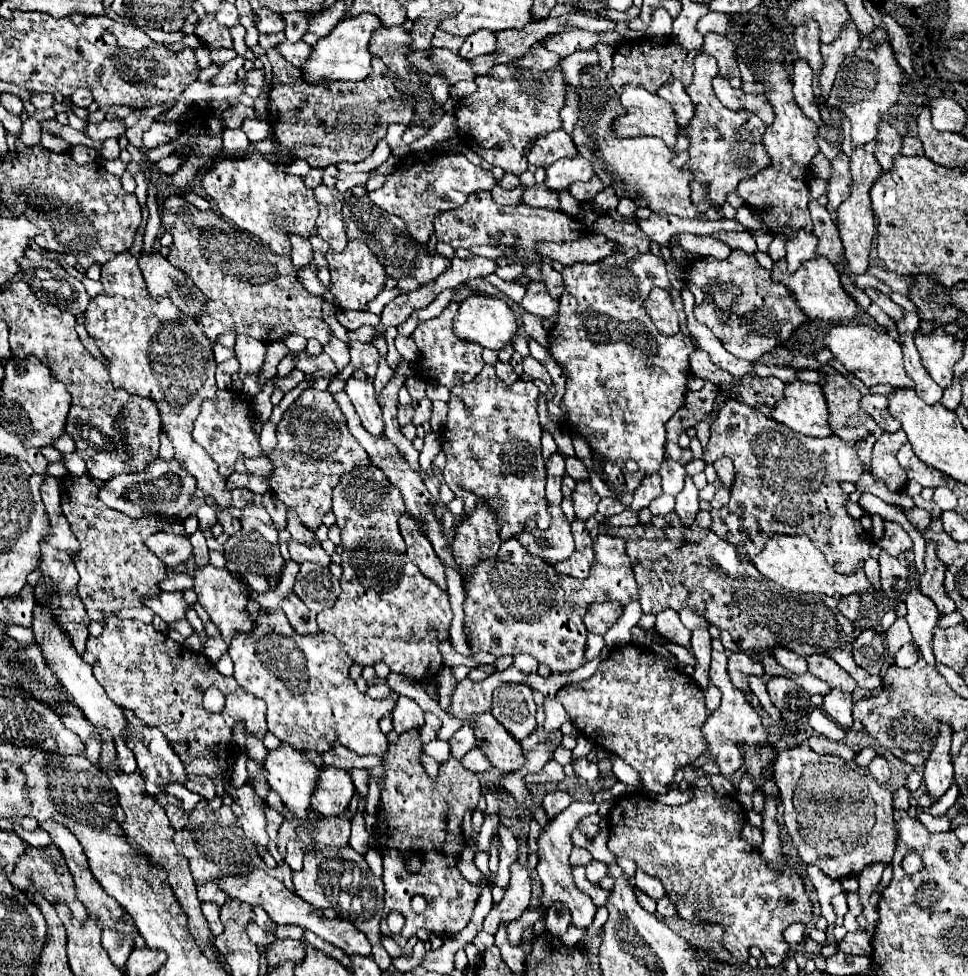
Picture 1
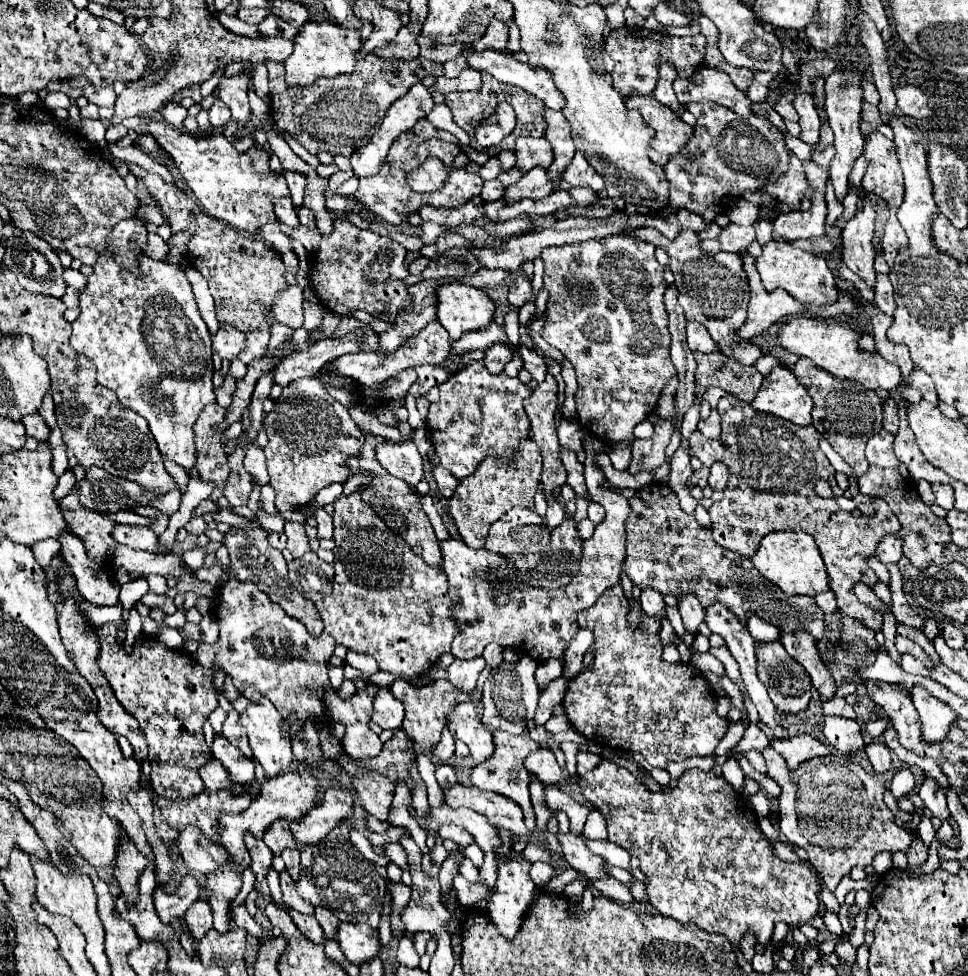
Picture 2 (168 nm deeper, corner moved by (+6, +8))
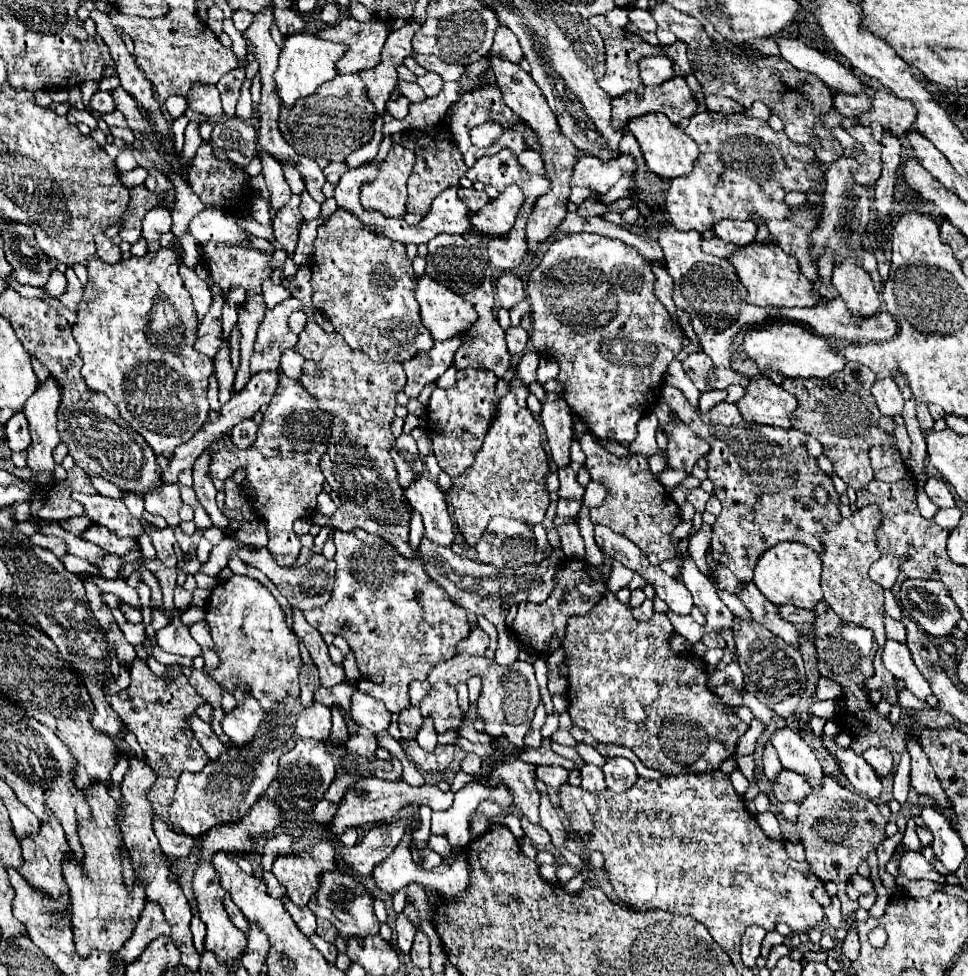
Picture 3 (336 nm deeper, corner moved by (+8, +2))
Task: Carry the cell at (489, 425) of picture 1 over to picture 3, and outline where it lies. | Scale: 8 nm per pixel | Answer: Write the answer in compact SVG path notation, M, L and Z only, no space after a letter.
M461 369L457 371L457 385L453 389L435 389L427 405L427 437L433 443L433 453L441 469L449 477L461 477L473 463L485 433L497 417L499 401L495 397L497 377L491 371Z

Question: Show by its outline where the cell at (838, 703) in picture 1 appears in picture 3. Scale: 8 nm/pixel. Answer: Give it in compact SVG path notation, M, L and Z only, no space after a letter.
M827 721L823 727L823 735L821 735L821 743L823 747L831 753L833 759L839 761L841 771L845 773L845 777L851 781L851 785L863 793L869 799L877 799L881 795L881 781L875 775L873 767L865 763L863 757L855 755L855 751L851 747L839 747L833 739L835 735L841 731L841 725L837 721Z

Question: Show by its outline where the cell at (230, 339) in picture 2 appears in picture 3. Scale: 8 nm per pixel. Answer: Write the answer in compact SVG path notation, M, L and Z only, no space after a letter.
M213 299L211 309L207 311L207 315L203 317L203 321L199 323L199 337L195 343L195 349L207 357L215 357L219 353L221 347L221 339L223 339L223 329L221 329L221 307L223 307L225 299Z

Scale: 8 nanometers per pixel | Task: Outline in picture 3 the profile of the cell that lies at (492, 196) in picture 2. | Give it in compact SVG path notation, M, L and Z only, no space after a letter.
M459 189L459 197L467 203L471 211L479 211L491 201L485 191L475 191L475 189Z

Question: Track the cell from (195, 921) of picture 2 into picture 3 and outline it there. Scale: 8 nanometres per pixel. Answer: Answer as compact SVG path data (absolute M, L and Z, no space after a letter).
M195 915L193 919L191 919L191 933L193 933L193 943L195 943L195 949L199 951L199 953L203 953L203 949L205 949L205 945L203 945L203 941L205 941L205 923L201 921L201 917L199 915Z

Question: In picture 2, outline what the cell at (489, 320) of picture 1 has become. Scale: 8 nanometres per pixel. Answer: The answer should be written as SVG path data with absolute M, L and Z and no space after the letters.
M445 283L435 287L435 297L437 321L447 329L451 339L459 339L467 331L485 329L493 321L495 305L477 287Z

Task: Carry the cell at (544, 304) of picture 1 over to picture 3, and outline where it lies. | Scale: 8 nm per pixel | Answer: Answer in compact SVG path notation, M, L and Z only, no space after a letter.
M513 273L499 275L497 293L499 293L499 303L501 303L503 309L511 309L513 305L517 305L517 303L527 299L523 281L517 275L513 275Z

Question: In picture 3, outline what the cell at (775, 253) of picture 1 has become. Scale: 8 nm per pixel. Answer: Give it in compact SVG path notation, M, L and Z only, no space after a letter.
M727 219L727 221L715 223L713 231L721 239L725 239L729 243L739 243L739 245L749 245L757 237L757 225L753 221L731 221L731 219Z

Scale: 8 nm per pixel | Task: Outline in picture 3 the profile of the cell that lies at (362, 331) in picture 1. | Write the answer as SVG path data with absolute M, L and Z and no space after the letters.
M301 265L287 285L287 289L301 299L307 315L307 323L299 335L295 351L299 351L305 359L327 365L319 365L321 375L303 373L299 381L307 387L307 391L311 391L311 395L315 395L315 399L319 399L319 407L331 411L331 419L335 419L331 443L321 459L321 471L341 499L341 509L337 509L331 517L319 517L317 525L331 525L343 531L361 527L367 533L375 533L391 541L403 557L421 561L417 549L409 545L411 509L403 487L397 481L397 469L391 459L391 447L395 441L391 423L395 419L393 411L397 407L397 393L403 391L407 381L405 371L401 363L395 361L379 361L377 365L377 361L371 361L367 353L353 351L339 333L325 333L314 320L313 289L309 279L309 269Z

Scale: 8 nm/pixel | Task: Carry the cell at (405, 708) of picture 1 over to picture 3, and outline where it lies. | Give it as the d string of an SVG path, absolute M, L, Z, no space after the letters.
M355 691L351 697L351 717L355 723L367 727L371 733L381 733L391 723L391 711L385 707L383 701Z

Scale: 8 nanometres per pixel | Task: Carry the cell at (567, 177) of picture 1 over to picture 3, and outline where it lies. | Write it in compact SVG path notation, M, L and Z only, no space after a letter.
M507 187L503 193L499 193L497 199L493 199L489 205L485 205L471 217L471 231L481 231L485 235L509 233L523 205L523 199L525 197L519 187Z

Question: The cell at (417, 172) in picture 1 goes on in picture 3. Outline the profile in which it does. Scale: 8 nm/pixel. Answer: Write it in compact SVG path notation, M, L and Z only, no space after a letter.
M393 145L387 159L381 163L379 177L361 187L361 205L369 211L379 211L385 217L403 217L407 213L407 177L415 163L415 151L403 145Z

